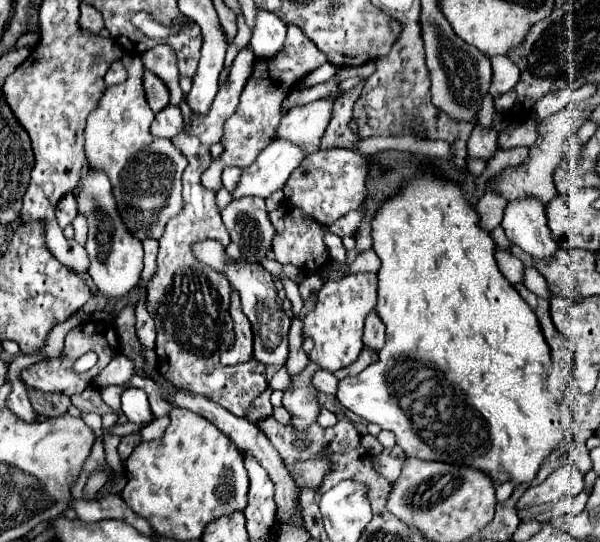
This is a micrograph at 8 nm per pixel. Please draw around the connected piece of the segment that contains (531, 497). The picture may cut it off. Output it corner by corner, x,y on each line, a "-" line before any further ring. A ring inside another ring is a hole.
560,467
556,469
542,485
530,487
522,497
518,507
528,507
528,505
542,505
546,501
558,501
564,495
576,497
584,489
584,473
580,469
566,469

